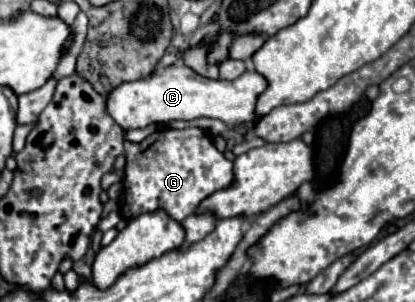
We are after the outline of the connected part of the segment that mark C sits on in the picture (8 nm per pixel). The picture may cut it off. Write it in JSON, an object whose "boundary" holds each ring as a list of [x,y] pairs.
{"boundary":[[[168,66],[162,74],[154,74],[146,80],[124,82],[108,92],[106,112],[124,130],[136,130],[146,126],[160,126],[170,120],[196,120],[196,118],[216,118],[226,124],[238,126],[242,122],[254,120],[256,96],[266,88],[266,80],[258,72],[244,72],[236,80],[210,80],[196,74],[188,66]]]}

